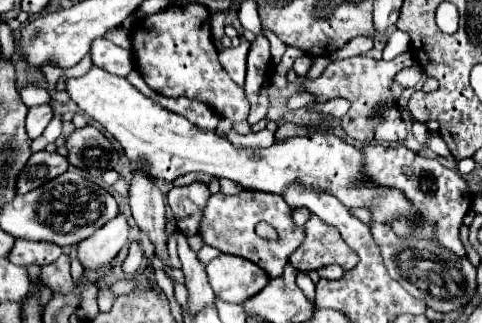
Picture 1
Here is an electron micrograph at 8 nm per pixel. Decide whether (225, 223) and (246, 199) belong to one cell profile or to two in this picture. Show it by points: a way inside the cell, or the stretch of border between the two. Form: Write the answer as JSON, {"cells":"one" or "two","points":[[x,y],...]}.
{"cells":"one","points":[[235,213]]}

